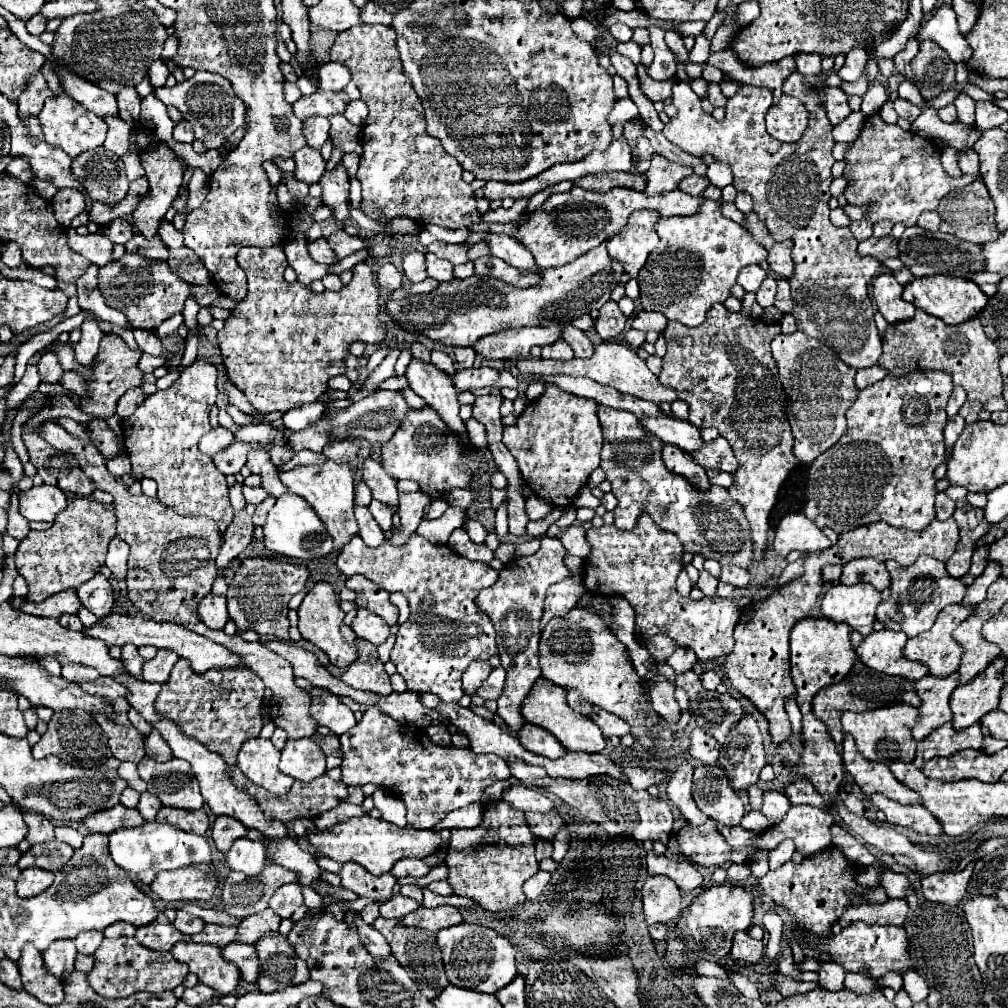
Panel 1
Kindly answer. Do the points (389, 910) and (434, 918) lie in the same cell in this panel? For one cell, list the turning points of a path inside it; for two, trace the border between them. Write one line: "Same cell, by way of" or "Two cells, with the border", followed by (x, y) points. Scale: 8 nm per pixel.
Two cells, with the border (401, 920), (406, 915), (409, 915), (410, 913), (417, 911), (421, 906)

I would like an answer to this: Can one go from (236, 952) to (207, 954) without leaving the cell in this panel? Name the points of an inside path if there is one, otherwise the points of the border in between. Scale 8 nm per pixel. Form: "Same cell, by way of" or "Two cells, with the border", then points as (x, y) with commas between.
Two cells, with the border (222, 948), (224, 959), (227, 959), (228, 961), (230, 961), (230, 963), (234, 963), (234, 965), (238, 966), (238, 969), (241, 973), (241, 978)

